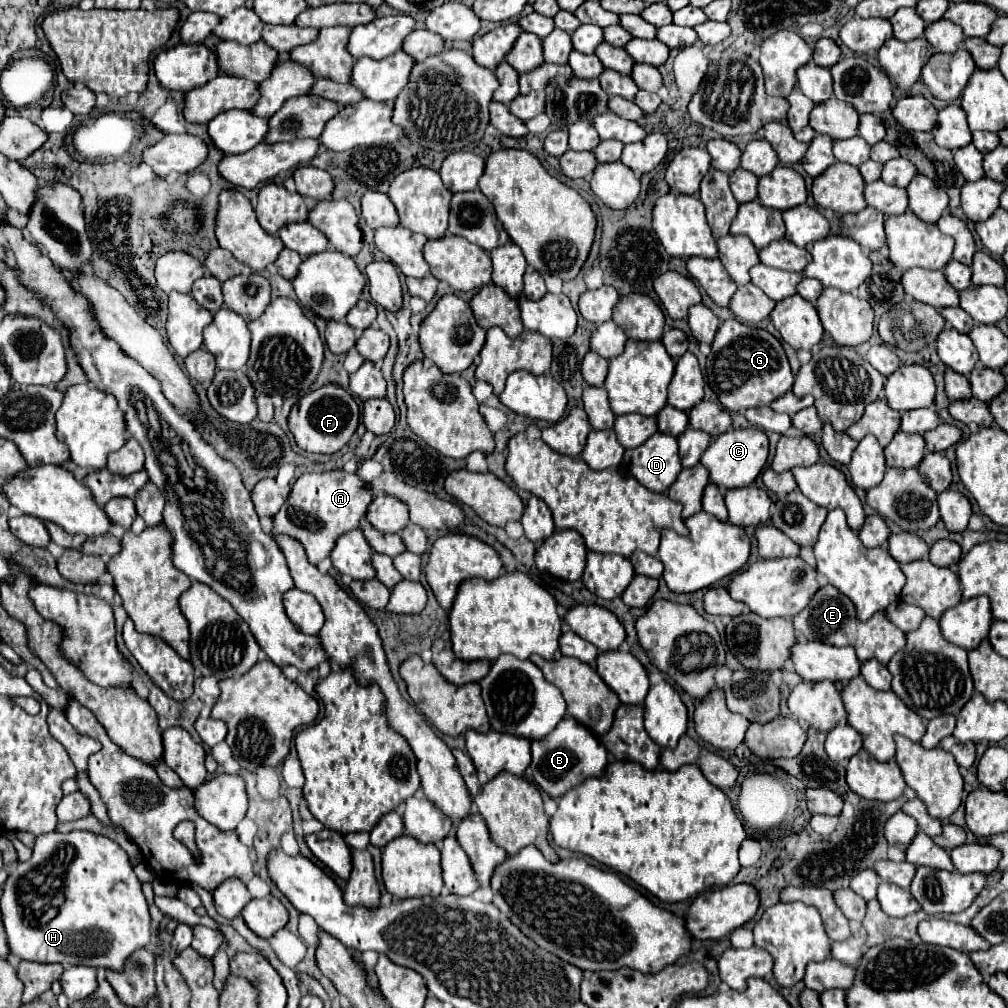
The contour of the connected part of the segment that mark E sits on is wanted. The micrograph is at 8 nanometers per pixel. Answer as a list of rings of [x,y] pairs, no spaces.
[[[830,584],[820,588],[812,602],[808,604],[808,608],[804,612],[800,612],[794,620],[794,630],[798,634],[802,634],[806,640],[820,640],[832,646],[852,646],[856,650],[856,656],[860,662],[866,662],[870,658],[876,658],[880,664],[888,664],[890,658],[904,648],[904,632],[900,628],[896,628],[886,616],[884,612],[874,614],[870,620],[860,622],[856,620],[854,614],[854,604],[836,588],[832,588]]]

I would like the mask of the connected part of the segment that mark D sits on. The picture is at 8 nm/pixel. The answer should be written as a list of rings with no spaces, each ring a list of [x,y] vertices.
[[[656,432],[638,448],[626,450],[624,458],[630,474],[652,492],[664,492],[682,470],[676,438]]]

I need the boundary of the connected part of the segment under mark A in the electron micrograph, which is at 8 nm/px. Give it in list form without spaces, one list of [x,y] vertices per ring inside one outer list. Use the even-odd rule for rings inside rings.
[[[330,470],[320,474],[302,474],[280,508],[280,512],[272,518],[272,536],[286,534],[294,540],[298,540],[308,556],[310,564],[318,564],[324,560],[330,550],[334,548],[334,542],[344,532],[350,532],[354,528],[360,528],[360,520],[364,518],[364,512],[368,510],[368,504],[372,502],[374,494],[366,488],[366,482],[360,480],[356,474],[348,474],[344,470]]]

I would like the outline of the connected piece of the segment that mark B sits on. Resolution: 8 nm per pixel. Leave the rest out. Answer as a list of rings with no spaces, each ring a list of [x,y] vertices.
[[[564,716],[560,724],[542,740],[532,742],[532,778],[534,782],[548,792],[552,798],[564,796],[570,788],[584,782],[588,776],[602,776],[604,768],[608,766],[608,752],[600,740],[588,732],[582,724],[578,724],[572,716]]]

